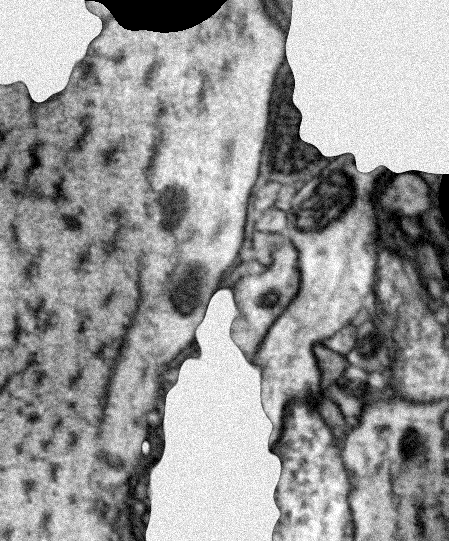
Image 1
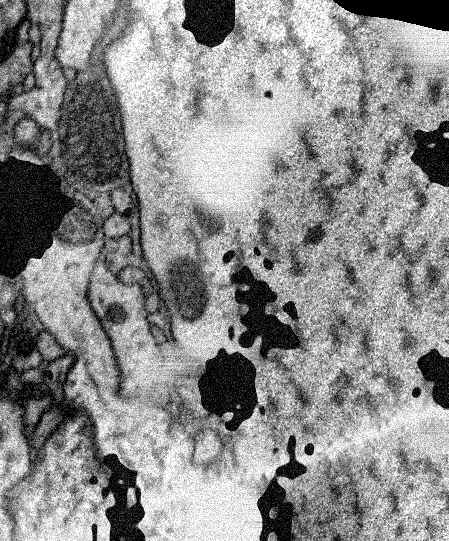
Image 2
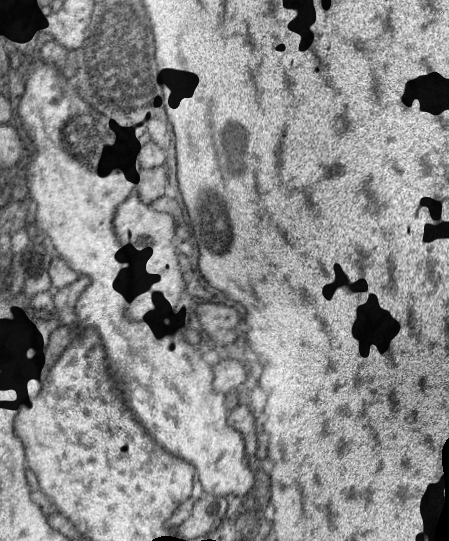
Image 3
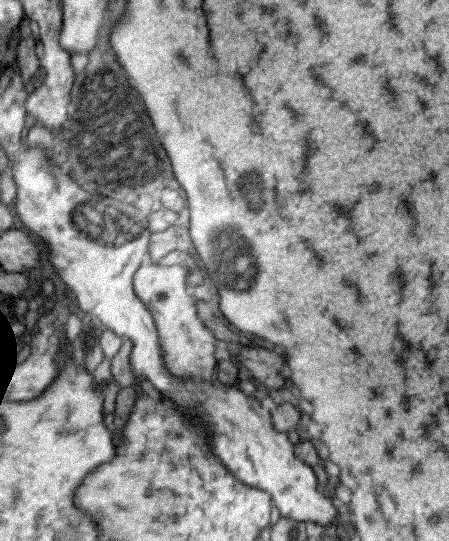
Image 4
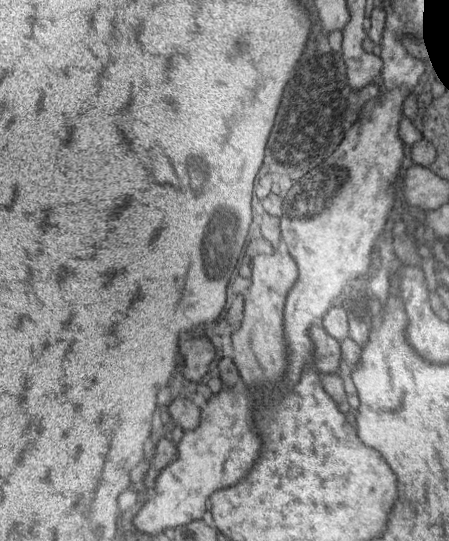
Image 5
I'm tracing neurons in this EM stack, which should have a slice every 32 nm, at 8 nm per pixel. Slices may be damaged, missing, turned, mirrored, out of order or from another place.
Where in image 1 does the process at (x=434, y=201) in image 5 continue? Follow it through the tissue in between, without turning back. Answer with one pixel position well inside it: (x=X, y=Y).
(x=406, y=194)

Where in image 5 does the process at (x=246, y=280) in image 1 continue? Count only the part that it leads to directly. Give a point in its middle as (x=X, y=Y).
(x=316, y=489)

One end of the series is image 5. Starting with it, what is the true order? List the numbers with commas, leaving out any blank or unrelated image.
5, 4, 3, 2, 1

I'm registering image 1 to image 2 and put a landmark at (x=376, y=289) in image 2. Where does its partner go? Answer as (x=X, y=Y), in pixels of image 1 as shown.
(x=11, y=270)

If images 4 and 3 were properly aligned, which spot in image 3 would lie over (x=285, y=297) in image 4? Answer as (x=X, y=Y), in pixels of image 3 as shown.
(x=251, y=262)

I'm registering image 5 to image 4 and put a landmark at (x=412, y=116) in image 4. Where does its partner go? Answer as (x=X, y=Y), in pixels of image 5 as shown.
(x=17, y=144)

